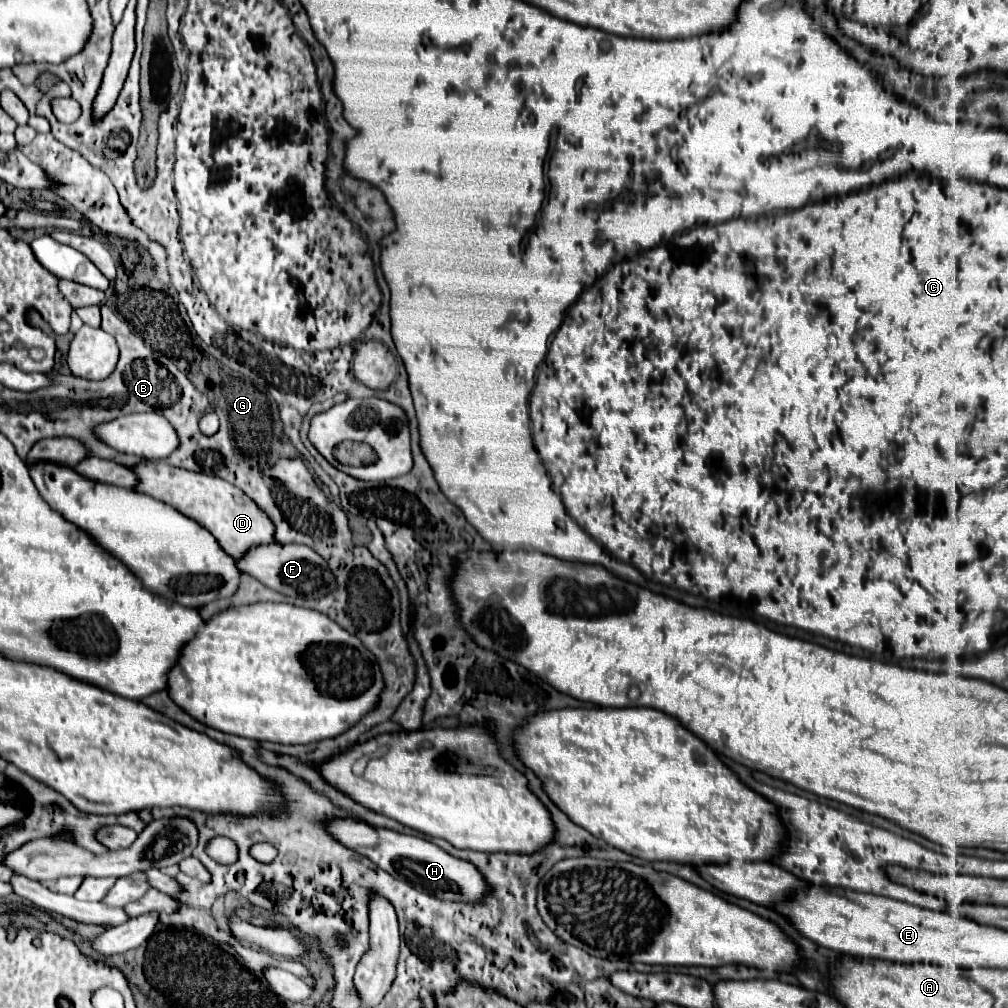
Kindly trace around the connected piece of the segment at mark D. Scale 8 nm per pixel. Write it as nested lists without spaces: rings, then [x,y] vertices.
[[[139,462],[131,468],[139,478],[137,492],[143,492],[151,498],[157,498],[169,506],[173,506],[183,516],[195,520],[199,526],[209,530],[219,546],[231,554],[231,558],[241,558],[251,546],[271,544],[275,542],[273,522],[269,516],[255,506],[251,498],[247,498],[239,488],[233,484],[217,478],[207,476],[203,472],[191,472],[177,466],[169,466],[165,462]]]

